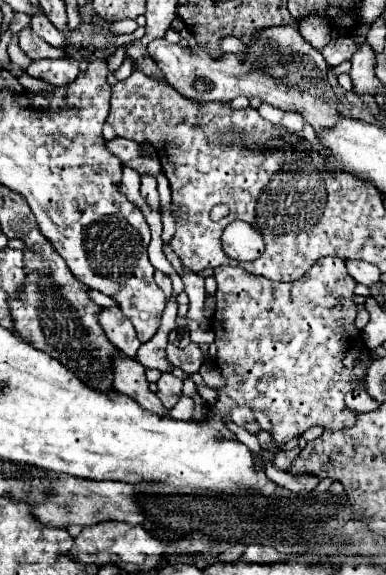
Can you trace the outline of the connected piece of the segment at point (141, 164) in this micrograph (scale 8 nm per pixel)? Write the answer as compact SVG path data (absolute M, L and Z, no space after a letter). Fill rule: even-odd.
M138 157L138 159L134 159L134 161L130 161L130 163L124 163L124 165L136 169L140 175L152 175L152 177L158 177L158 175L162 173L160 163L158 163L156 157Z

